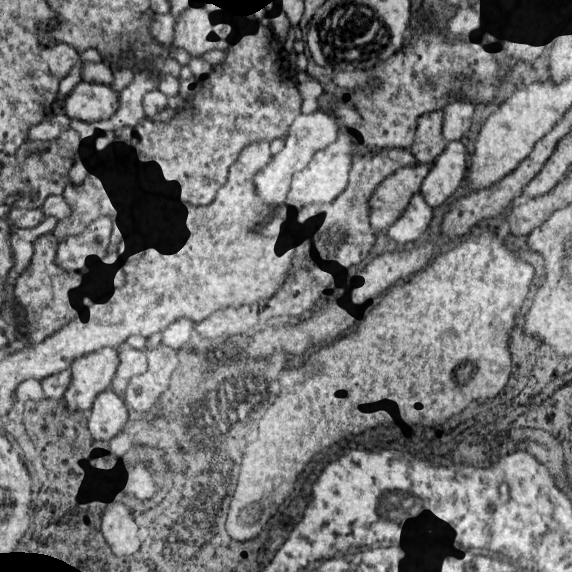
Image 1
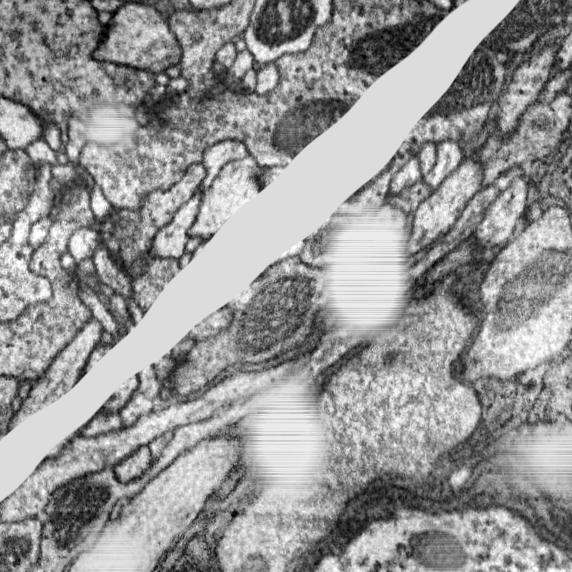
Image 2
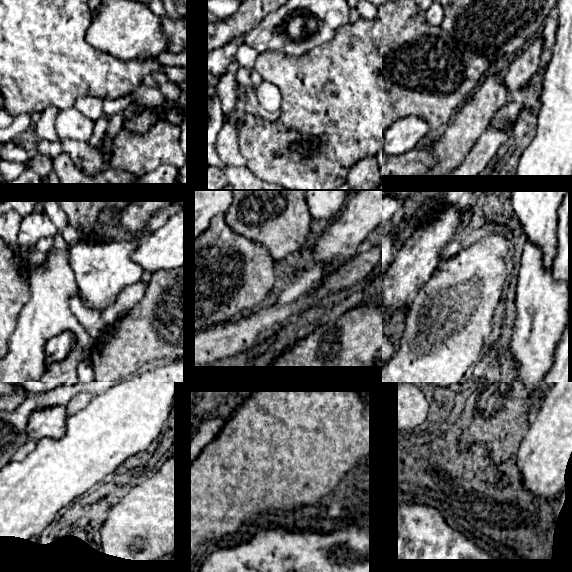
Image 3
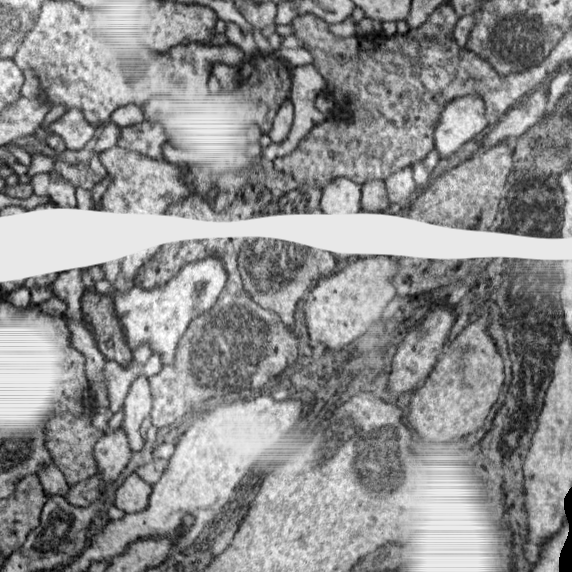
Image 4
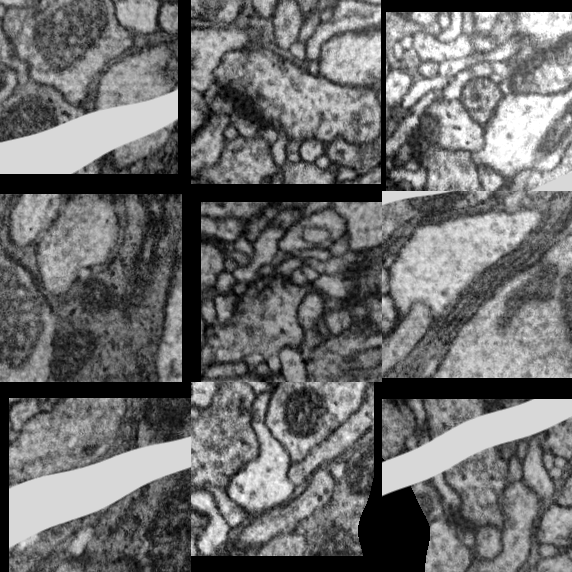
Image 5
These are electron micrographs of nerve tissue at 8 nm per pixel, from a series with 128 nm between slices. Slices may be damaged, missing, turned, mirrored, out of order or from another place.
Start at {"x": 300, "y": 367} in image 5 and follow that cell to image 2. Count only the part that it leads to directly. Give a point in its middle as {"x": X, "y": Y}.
{"x": 267, "y": 78}

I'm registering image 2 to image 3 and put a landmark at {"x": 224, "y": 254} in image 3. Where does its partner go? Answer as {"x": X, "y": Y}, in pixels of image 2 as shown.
{"x": 282, "y": 297}

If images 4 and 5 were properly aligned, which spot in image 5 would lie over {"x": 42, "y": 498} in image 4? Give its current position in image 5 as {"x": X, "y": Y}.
{"x": 459, "y": 546}

